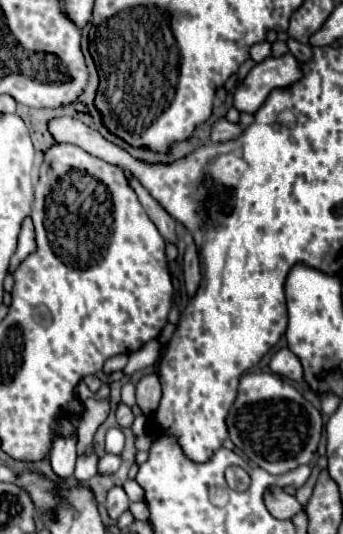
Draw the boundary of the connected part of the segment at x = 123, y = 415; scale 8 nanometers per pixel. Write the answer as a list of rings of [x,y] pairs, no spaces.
[[[119,403],[117,405],[117,411],[115,411],[115,415],[117,415],[117,423],[121,425],[121,427],[131,427],[131,423],[133,423],[133,413],[131,413],[131,409],[125,405],[125,403]]]

